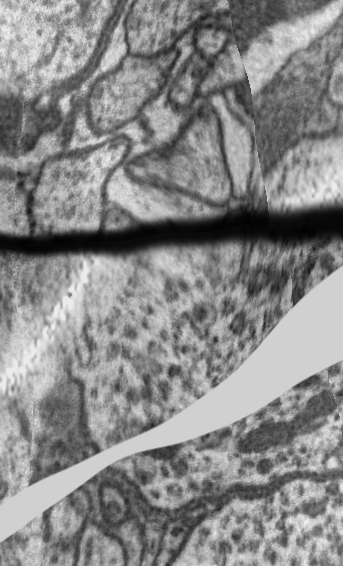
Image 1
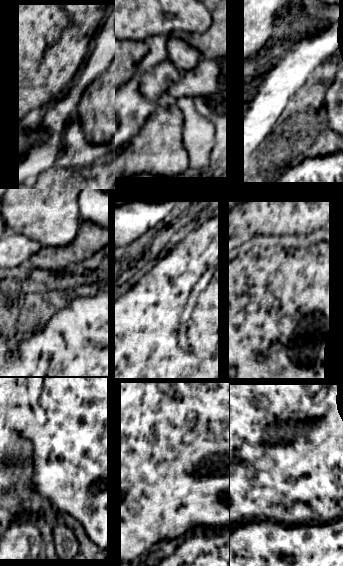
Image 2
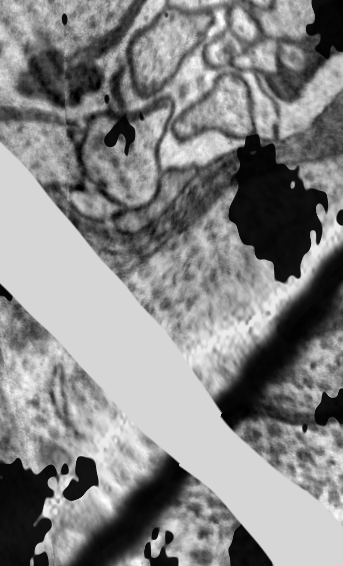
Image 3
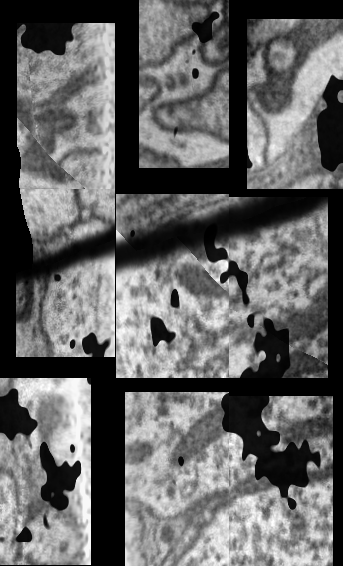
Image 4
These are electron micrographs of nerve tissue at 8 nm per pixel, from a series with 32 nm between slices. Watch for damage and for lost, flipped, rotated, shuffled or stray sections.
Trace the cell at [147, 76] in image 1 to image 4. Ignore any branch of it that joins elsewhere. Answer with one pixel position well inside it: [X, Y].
[146, 31]

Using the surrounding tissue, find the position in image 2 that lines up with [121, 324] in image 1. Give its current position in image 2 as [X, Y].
[78, 397]

